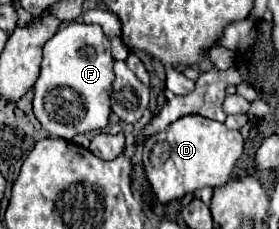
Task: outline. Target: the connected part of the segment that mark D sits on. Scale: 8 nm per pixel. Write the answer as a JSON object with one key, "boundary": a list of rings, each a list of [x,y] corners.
{"boundary":[[[186,115],[172,123],[158,135],[152,135],[144,143],[144,169],[146,177],[160,203],[182,199],[186,193],[194,193],[202,187],[224,185],[236,161],[242,157],[244,137],[240,131],[228,129],[224,123],[206,119],[202,115]]]}

